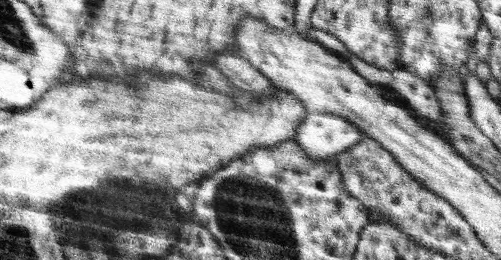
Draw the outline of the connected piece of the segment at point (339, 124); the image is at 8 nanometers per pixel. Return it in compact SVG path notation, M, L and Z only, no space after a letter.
M325 112L306 113L304 122L298 128L296 140L307 158L313 162L325 162L330 156L344 153L354 146L363 131L338 114Z

